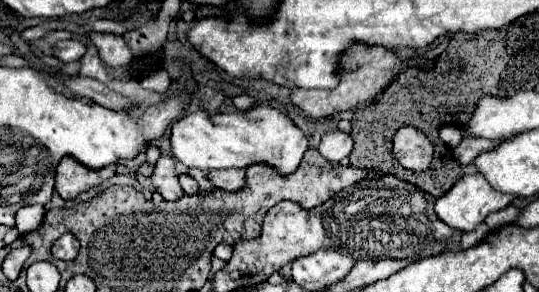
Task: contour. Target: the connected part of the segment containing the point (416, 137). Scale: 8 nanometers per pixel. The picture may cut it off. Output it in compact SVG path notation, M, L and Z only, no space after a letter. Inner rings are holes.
M404 126L396 132L394 156L404 168L426 170L430 166L430 158L432 158L430 154L432 154L432 144L420 130L412 126Z

